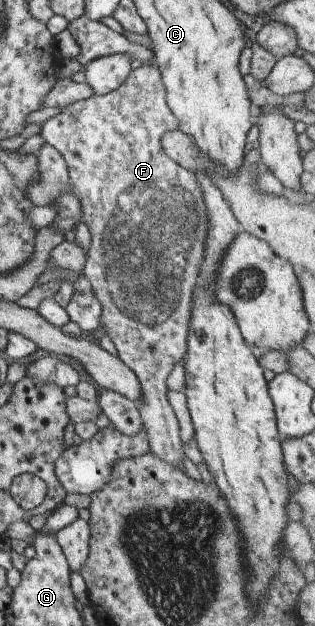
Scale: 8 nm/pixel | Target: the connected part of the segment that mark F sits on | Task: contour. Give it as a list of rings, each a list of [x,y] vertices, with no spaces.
[[[154,63],[142,64],[140,67],[130,70],[128,77],[114,91],[104,95],[93,95],[85,100],[79,100],[68,104],[64,110],[56,116],[49,118],[42,123],[39,135],[45,143],[51,144],[60,155],[68,168],[69,181],[73,186],[73,194],[79,199],[79,205],[82,205],[81,217],[88,226],[91,242],[87,249],[87,262],[82,269],[85,278],[91,283],[91,287],[101,305],[100,325],[104,332],[110,337],[120,361],[134,373],[140,384],[140,395],[136,401],[136,407],[141,419],[141,427],[147,433],[147,442],[149,451],[160,460],[173,465],[181,472],[182,452],[180,437],[178,436],[178,422],[172,412],[172,407],[166,400],[165,391],[167,385],[165,381],[169,371],[180,361],[187,348],[187,333],[191,321],[189,314],[193,306],[193,294],[197,289],[197,280],[199,279],[199,269],[201,268],[202,251],[205,249],[207,236],[207,215],[205,214],[204,190],[201,190],[195,175],[187,169],[182,169],[175,161],[172,161],[161,148],[161,137],[165,132],[178,130],[177,119],[172,115],[170,108],[166,105],[165,89],[159,74],[159,69]]]

